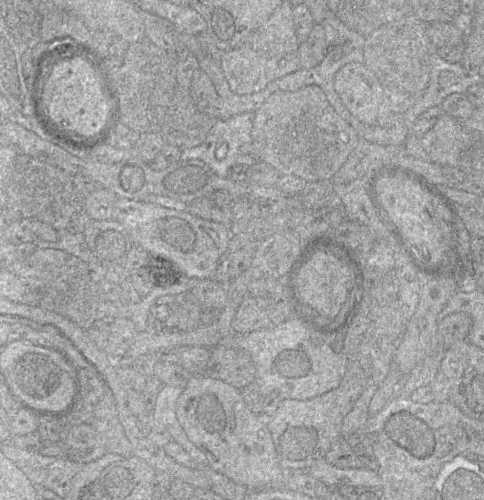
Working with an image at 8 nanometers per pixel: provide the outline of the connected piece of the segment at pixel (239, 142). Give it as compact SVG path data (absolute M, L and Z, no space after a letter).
M246 112L217 119L200 146L182 150L181 160L202 160L218 177L229 178L240 148L252 143L254 117L254 112Z

